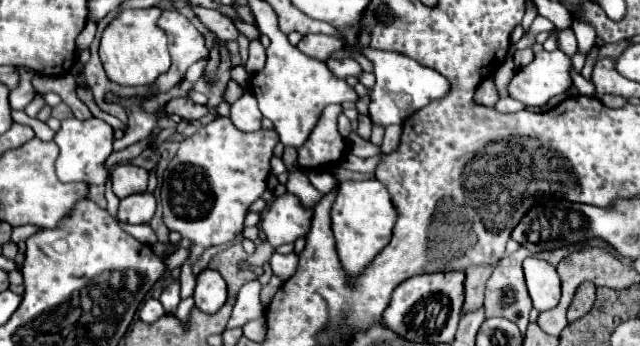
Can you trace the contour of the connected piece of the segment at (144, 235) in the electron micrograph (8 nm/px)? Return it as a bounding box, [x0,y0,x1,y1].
[119,222,158,245]

